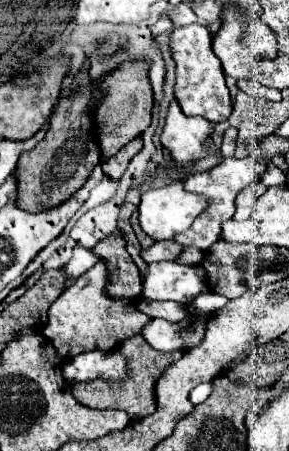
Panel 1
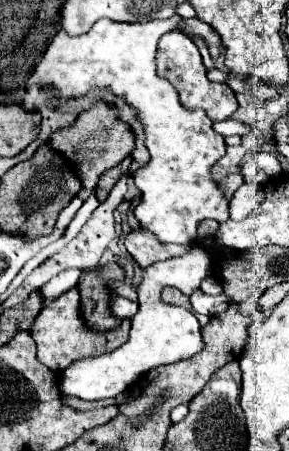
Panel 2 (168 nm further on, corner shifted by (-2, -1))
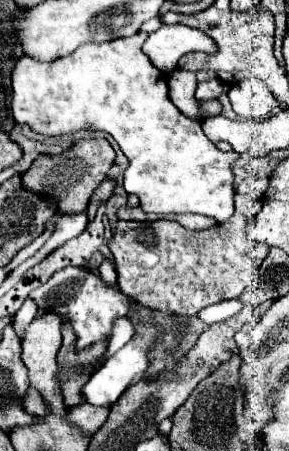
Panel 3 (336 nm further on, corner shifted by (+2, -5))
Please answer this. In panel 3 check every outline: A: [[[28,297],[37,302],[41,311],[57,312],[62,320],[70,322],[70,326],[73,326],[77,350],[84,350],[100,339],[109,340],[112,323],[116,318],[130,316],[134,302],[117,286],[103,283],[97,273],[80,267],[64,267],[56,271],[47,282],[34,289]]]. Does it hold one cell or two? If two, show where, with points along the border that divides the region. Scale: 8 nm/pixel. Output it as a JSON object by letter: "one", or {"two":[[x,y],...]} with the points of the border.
{"A":"one"}

